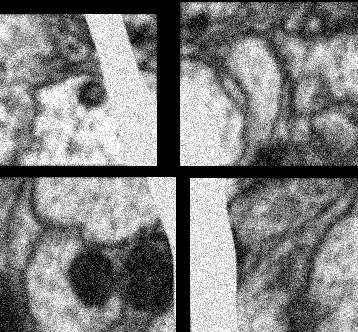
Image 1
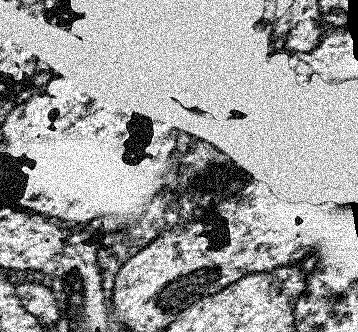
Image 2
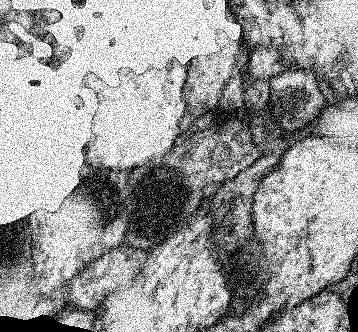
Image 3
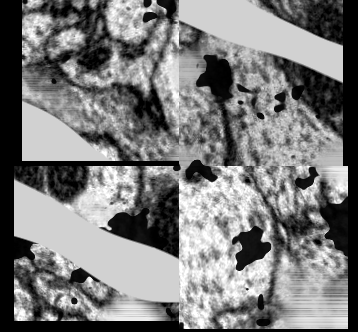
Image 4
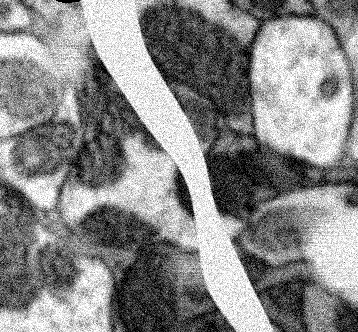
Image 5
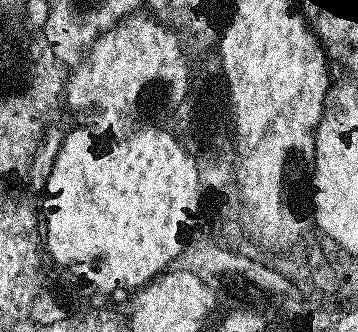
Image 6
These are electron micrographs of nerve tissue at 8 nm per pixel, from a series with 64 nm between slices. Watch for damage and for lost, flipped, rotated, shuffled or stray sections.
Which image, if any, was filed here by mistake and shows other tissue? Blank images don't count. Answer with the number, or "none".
5

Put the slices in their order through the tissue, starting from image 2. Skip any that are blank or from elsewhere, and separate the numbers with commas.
2, 6, 4, 1, 3

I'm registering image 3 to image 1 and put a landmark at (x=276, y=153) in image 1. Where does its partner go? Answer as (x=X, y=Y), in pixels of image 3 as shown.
(x=224, y=111)

